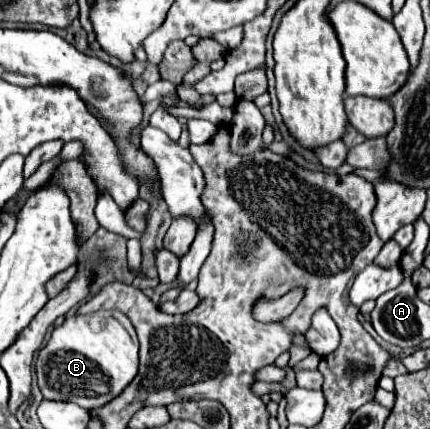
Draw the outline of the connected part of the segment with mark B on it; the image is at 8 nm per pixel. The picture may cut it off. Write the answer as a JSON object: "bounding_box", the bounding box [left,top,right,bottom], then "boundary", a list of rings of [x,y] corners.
{"bounding_box":[36,311,138,411],"boundary":[[[68,311],[64,323],[54,327],[48,343],[36,359],[36,379],[44,399],[72,401],[92,411],[106,405],[122,393],[122,389],[138,373],[138,339],[126,329],[112,311],[96,311],[74,315]]]}

